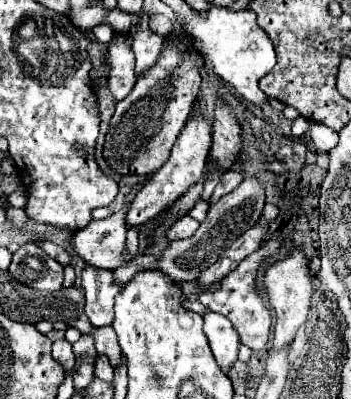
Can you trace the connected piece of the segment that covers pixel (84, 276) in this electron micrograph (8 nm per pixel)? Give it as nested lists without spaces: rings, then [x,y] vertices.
[[[85,265],[81,273],[81,287],[85,291],[85,315],[93,327],[113,323],[113,299],[123,289],[111,271],[101,271],[93,265]]]

